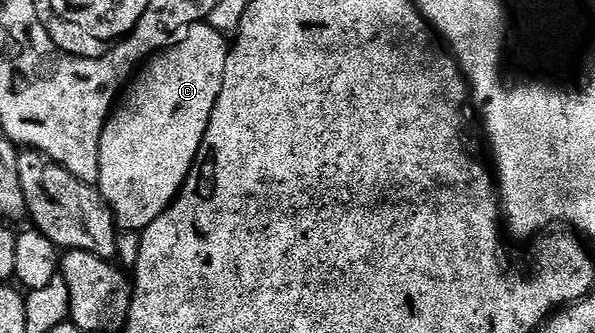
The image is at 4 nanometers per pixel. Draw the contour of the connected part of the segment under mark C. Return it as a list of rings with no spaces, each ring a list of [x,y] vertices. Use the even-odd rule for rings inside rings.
[[[207,22],[192,24],[190,28],[182,33],[181,38],[176,39],[170,47],[150,57],[138,69],[137,78],[132,79],[126,85],[125,91],[118,97],[117,103],[112,107],[111,115],[107,117],[107,121],[103,127],[103,133],[101,134],[101,142],[99,143],[99,183],[97,185],[97,191],[103,203],[111,209],[111,215],[114,219],[116,229],[123,231],[124,228],[127,232],[135,232],[134,234],[142,233],[144,228],[149,227],[174,202],[176,196],[179,195],[180,188],[183,187],[183,183],[187,181],[187,176],[191,172],[191,167],[195,161],[195,155],[198,154],[199,147],[203,141],[207,123],[213,114],[213,106],[223,89],[225,62],[227,61],[227,53],[229,51],[228,37],[226,40],[217,29],[210,28],[209,25],[210,23]]]

